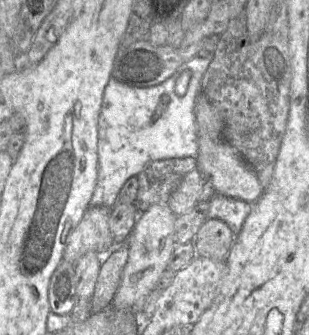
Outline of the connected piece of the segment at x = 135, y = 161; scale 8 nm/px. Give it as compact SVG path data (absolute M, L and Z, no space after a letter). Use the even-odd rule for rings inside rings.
M214 54L206 58L195 56L185 62L170 78L151 87L132 87L110 78L104 90L98 122L98 177L90 201L90 207L112 208L123 184L137 176L150 162L163 159L196 158L198 154L197 122L195 104L201 90L202 79ZM184 72L190 72L186 93L179 96L175 92L176 81Z

